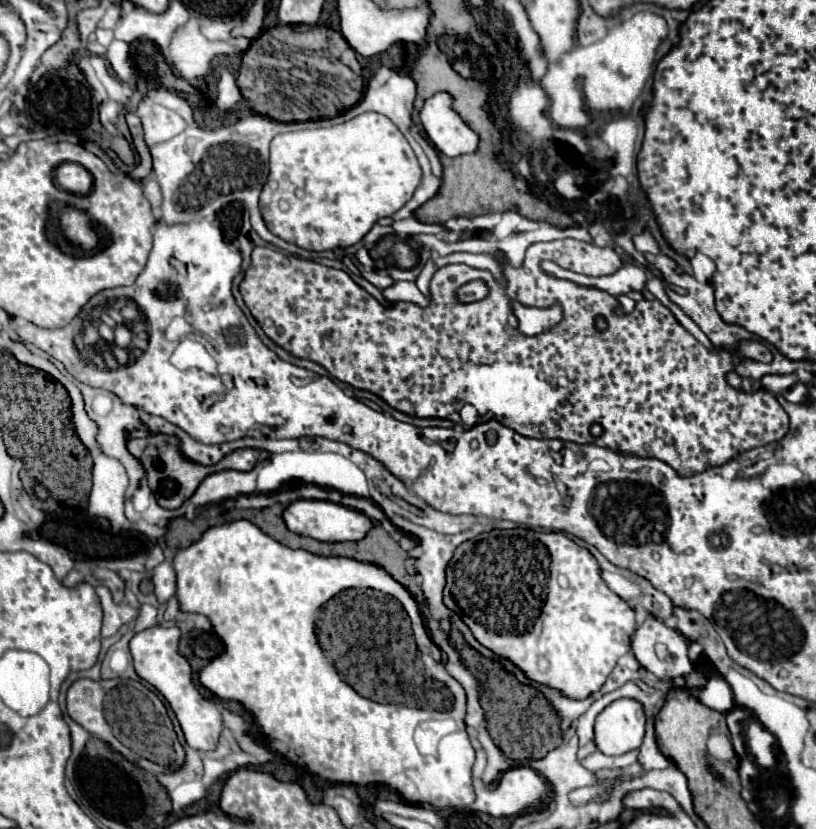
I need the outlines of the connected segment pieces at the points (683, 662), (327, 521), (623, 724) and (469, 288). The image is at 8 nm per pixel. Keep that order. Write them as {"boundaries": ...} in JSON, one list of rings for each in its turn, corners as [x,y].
{"boundaries":[[[[649,618],[645,620],[637,632],[631,636],[631,652],[635,656],[635,660],[651,674],[655,674],[659,680],[665,678],[677,678],[677,676],[687,676],[693,670],[693,664],[687,656],[687,648],[689,642],[677,634],[677,630],[667,628],[661,620],[657,618]]],[[[295,500],[283,510],[283,520],[295,534],[305,534],[321,542],[357,542],[371,530],[371,520],[365,514],[325,500]]],[[[621,698],[609,704],[595,720],[595,748],[603,754],[625,754],[641,746],[645,734],[643,706]]],[[[475,280],[475,282],[467,282],[465,286],[461,286],[457,290],[457,300],[461,304],[469,304],[469,302],[479,302],[487,296],[487,286],[481,282],[481,280]]]]}

